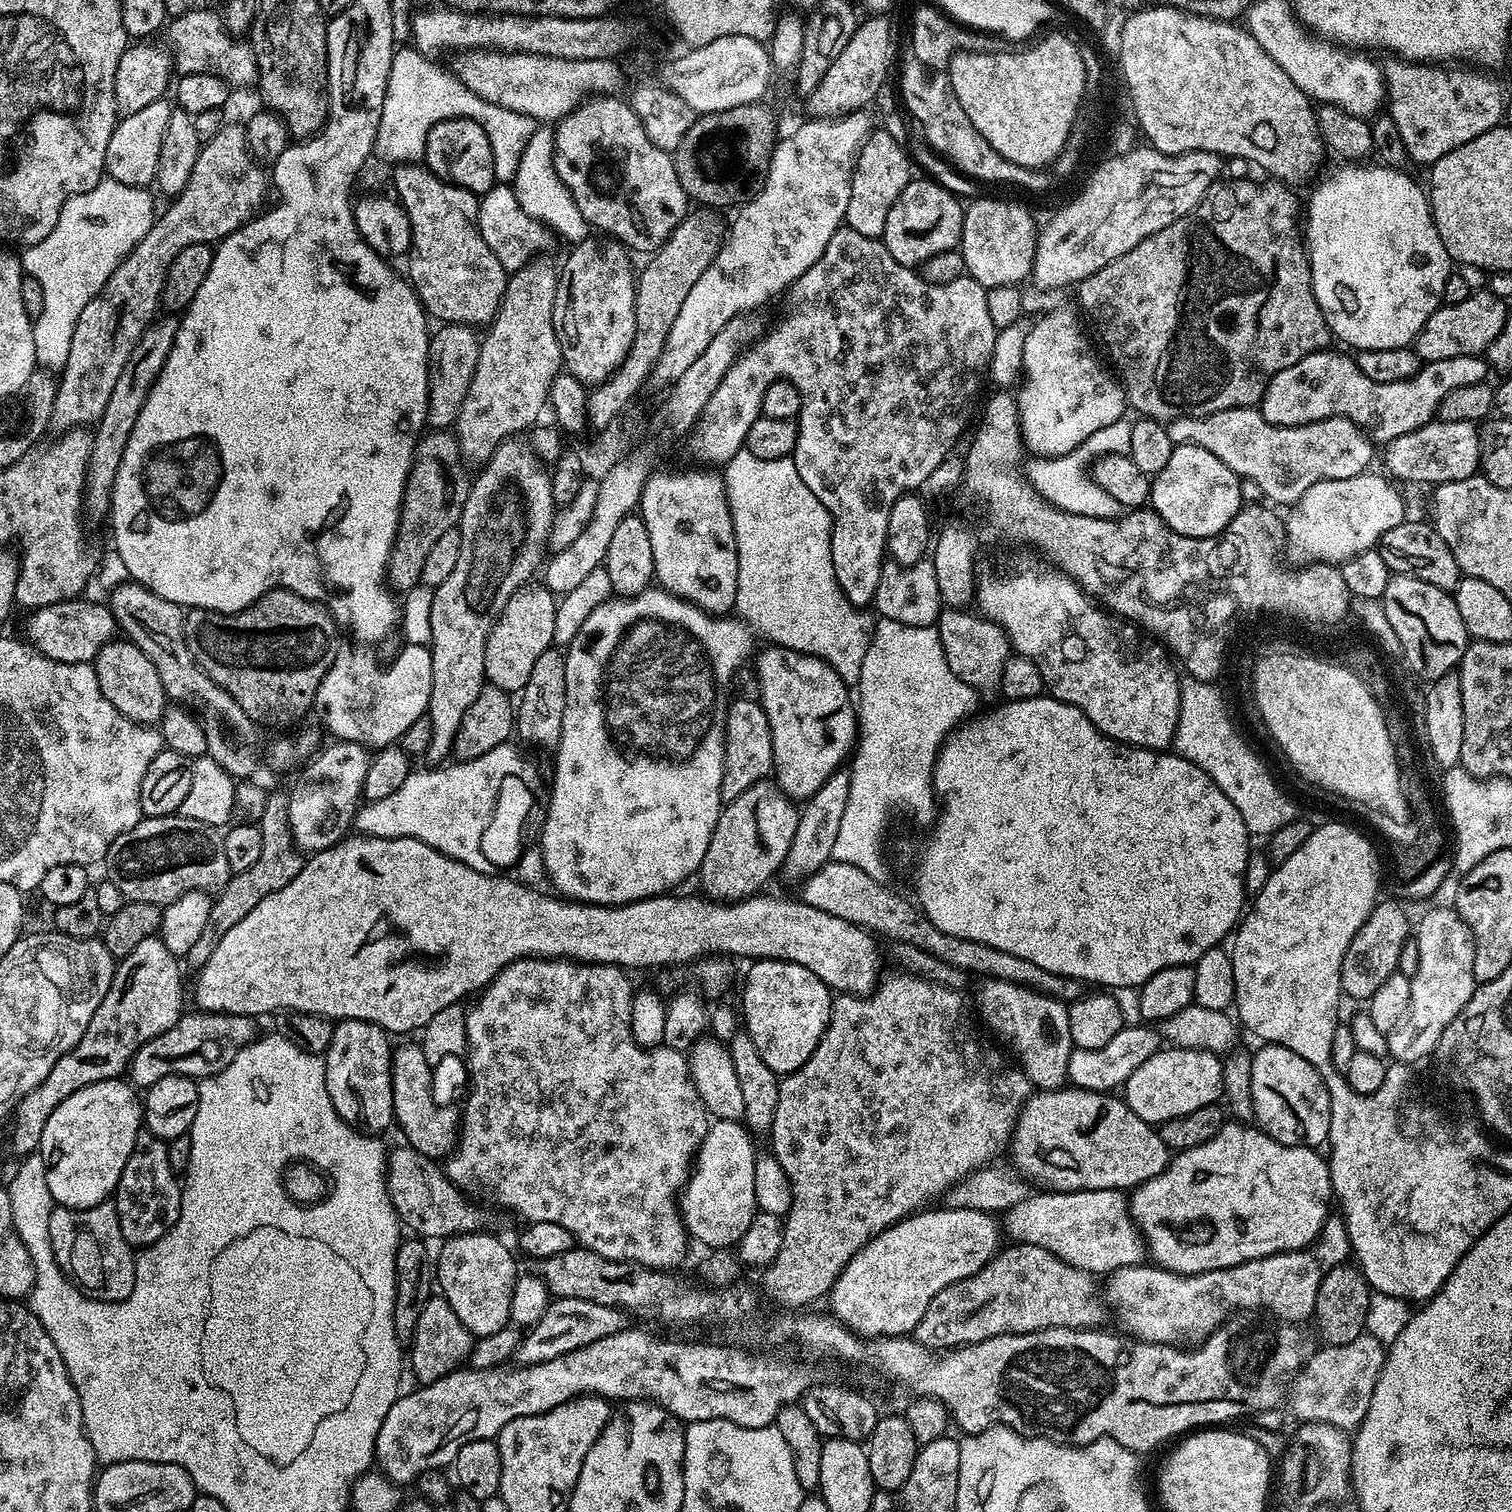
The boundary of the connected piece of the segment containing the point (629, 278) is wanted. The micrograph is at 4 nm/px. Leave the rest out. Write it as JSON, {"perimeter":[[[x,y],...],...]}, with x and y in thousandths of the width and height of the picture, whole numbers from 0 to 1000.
{"perimeter":[[[392,155],[390,155],[388,159],[384,159],[378,165],[378,167],[373,172],[373,177],[370,178],[369,185],[368,187],[368,199],[366,200],[366,210],[369,215],[370,220],[370,231],[373,235],[372,243],[374,244],[375,248],[382,250],[387,255],[397,255],[399,252],[403,251],[407,245],[409,245],[412,238],[417,233],[417,227],[419,226],[420,222],[420,201],[421,201],[421,190],[421,190],[421,181],[419,179],[418,181],[418,172],[416,165],[413,164],[409,159],[401,155]]]}

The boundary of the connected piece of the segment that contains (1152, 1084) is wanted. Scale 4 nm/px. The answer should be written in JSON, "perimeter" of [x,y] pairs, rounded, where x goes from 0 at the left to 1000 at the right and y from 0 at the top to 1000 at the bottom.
{"perimeter":[[[771,692],[759,700],[755,705],[753,705],[750,710],[747,710],[747,713],[742,718],[742,727],[746,729],[747,734],[750,734],[750,737],[753,737],[753,739],[761,744],[767,745],[772,741],[786,738],[790,734],[795,734],[795,731],[805,729],[810,724],[809,705],[810,702],[805,696]]]}

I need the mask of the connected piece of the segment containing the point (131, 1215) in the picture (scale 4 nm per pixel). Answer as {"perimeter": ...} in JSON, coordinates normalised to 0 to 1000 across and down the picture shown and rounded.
{"perimeter":[[[93,748],[75,789],[81,819],[83,819],[83,821],[90,827],[104,821],[104,819],[107,819],[107,816],[110,816],[112,811],[118,808],[120,788],[120,783],[118,776],[112,771],[111,757],[99,748]]]}

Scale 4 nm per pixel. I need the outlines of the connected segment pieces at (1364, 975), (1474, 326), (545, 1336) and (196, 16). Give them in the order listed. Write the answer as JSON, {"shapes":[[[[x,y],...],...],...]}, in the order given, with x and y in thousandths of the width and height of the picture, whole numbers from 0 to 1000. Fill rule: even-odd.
{"shapes":[[[[913,595],[907,603],[907,606],[901,612],[901,615],[896,620],[893,628],[889,634],[889,646],[888,647],[888,657],[894,661],[904,663],[907,661],[909,655],[914,652],[921,644],[925,642],[925,635],[927,631],[927,626],[933,620],[933,611],[931,606],[925,595]],[[926,598],[927,599],[926,599]]],[[[974,192],[970,200],[964,202],[955,201],[943,210],[943,216],[937,221],[935,226],[937,233],[940,239],[954,239],[954,237],[964,237],[965,235],[978,235],[983,233],[985,226],[991,224],[991,218],[996,213],[996,208],[998,206],[998,202],[991,195],[987,193]]],[[[367,858],[362,863],[359,872],[351,878],[345,886],[341,896],[343,903],[358,902],[366,900],[372,896],[378,895],[386,892],[396,885],[403,884],[414,877],[414,869],[411,865],[399,864],[398,862],[390,861],[385,858]]],[[[130,4],[127,7],[116,11],[110,17],[110,21],[112,26],[110,28],[115,38],[115,45],[119,50],[142,49],[154,59],[170,55],[169,36],[167,35],[166,28],[161,27],[161,29],[159,27],[161,26],[151,21],[145,7],[140,8],[138,5]]]]}

